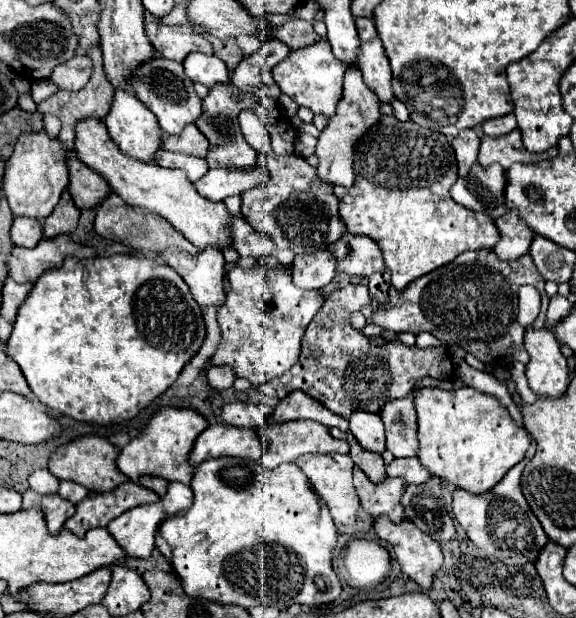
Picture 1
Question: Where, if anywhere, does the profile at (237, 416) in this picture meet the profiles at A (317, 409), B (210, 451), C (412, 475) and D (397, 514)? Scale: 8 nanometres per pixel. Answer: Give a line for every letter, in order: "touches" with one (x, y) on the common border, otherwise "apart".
A: touches (271, 414)
B: touches (239, 427)
C: apart
D: apart

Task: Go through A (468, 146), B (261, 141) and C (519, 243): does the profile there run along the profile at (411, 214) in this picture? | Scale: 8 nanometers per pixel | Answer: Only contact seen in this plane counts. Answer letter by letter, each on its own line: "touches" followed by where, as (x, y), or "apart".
A: touches (455, 159)
B: touches (337, 210)
C: touches (498, 232)

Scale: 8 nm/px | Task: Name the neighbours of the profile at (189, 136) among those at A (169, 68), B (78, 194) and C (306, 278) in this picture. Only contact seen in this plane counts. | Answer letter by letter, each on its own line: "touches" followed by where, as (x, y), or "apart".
A: touches (179, 132)
B: apart
C: apart

